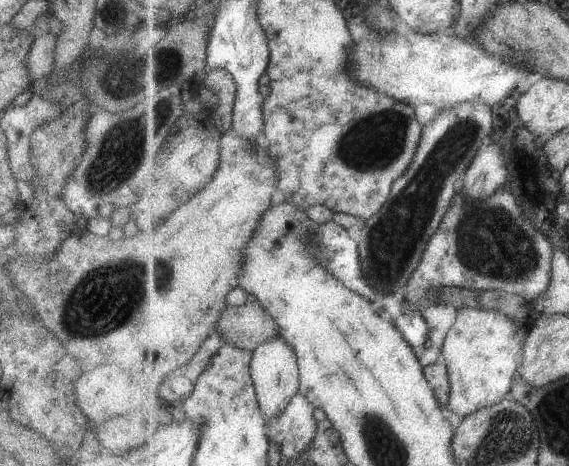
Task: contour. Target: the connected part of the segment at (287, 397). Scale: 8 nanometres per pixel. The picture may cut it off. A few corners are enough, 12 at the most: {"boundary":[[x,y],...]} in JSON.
{"boundary":[[278,336],[252,354],[252,378],[267,420],[300,392],[295,348]]}

